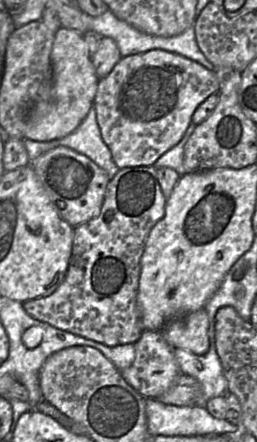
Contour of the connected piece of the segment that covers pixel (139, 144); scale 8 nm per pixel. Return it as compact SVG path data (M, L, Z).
M154 49L122 57L112 71L99 80L93 105L102 138L117 167L153 166L164 153L182 140L192 124L196 109L218 90L219 81L214 71L182 55Z

